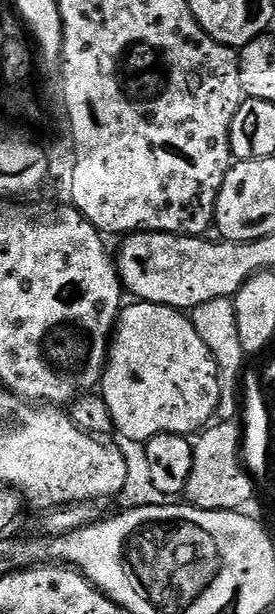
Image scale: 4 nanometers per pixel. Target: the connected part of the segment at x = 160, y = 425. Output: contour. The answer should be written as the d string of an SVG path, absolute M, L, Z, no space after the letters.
M132 301L129 307L127 304L121 310L108 348L108 364L104 367L102 380L102 394L117 432L121 431L137 445L147 443L156 435L195 436L213 422L221 382L215 357L206 341L198 337L198 329L194 329L191 318L183 310L139 301Z

